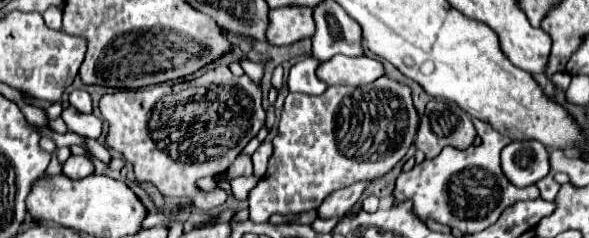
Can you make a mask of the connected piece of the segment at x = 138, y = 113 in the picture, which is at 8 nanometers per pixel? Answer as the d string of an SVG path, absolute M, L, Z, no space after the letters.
M220 66L208 68L190 82L170 82L140 90L114 90L102 96L100 112L110 126L106 144L122 152L122 156L132 164L138 180L152 182L164 196L186 196L204 212L222 206L228 196L222 190L200 192L194 182L202 176L214 176L228 170L234 158L258 134L266 120L266 112L262 108L262 90L248 76L238 78L228 68Z

